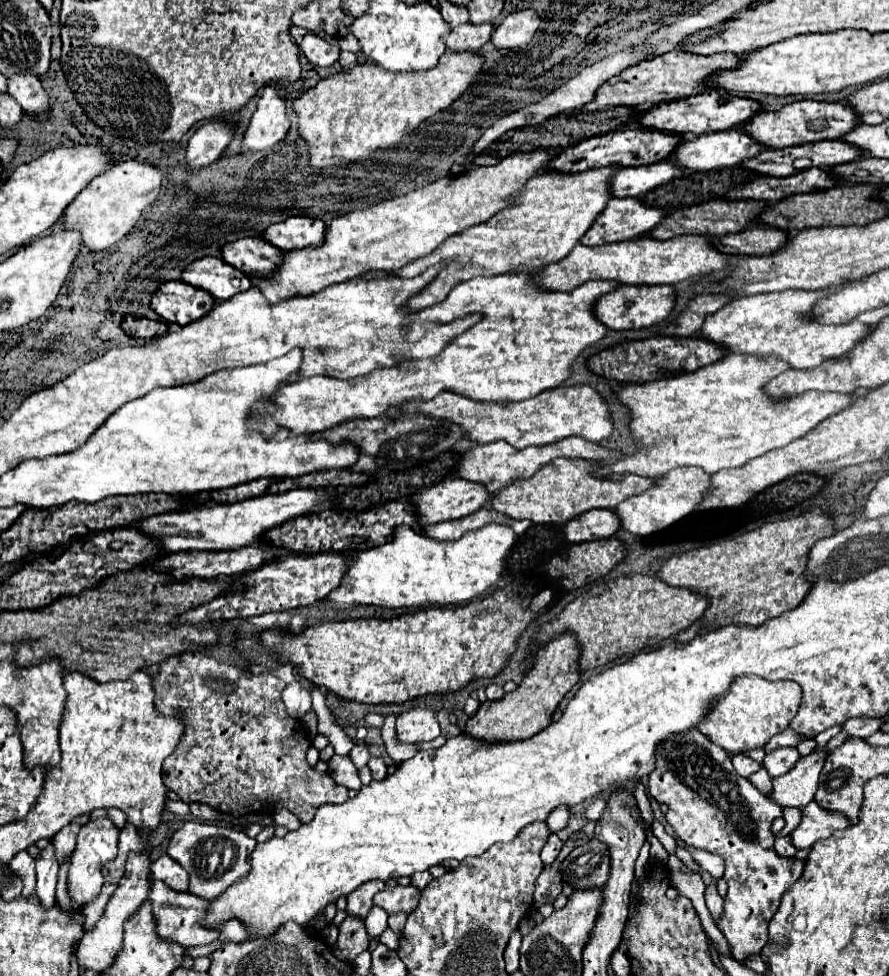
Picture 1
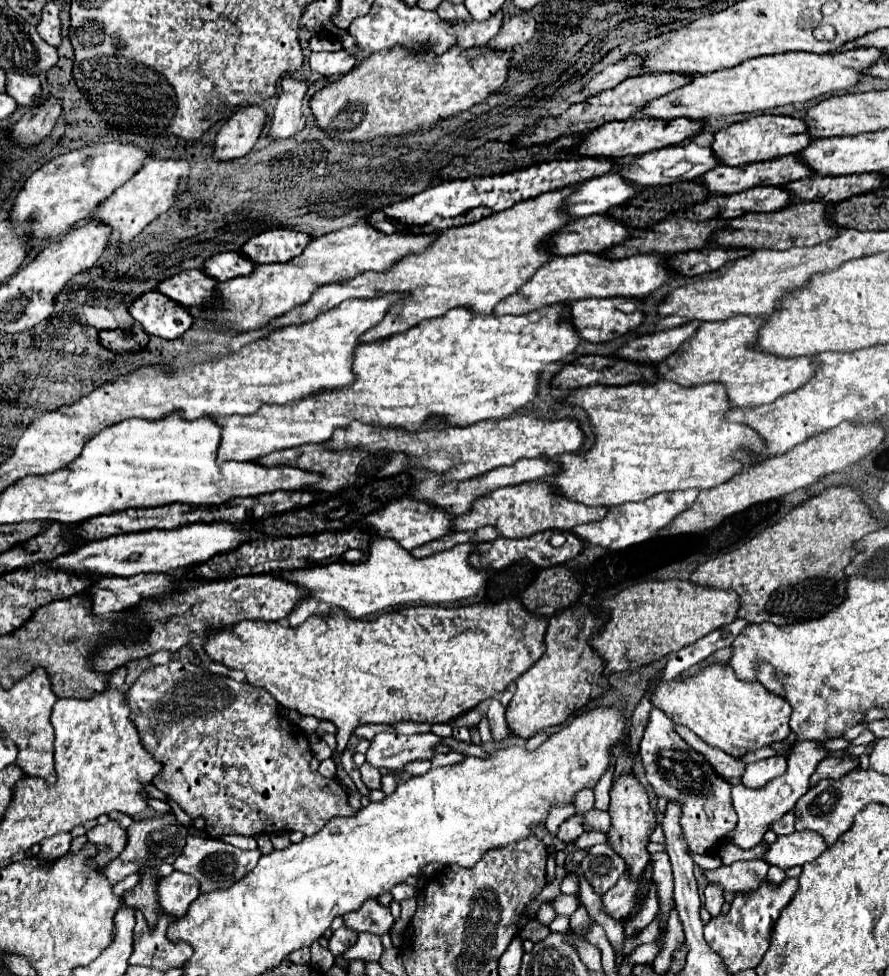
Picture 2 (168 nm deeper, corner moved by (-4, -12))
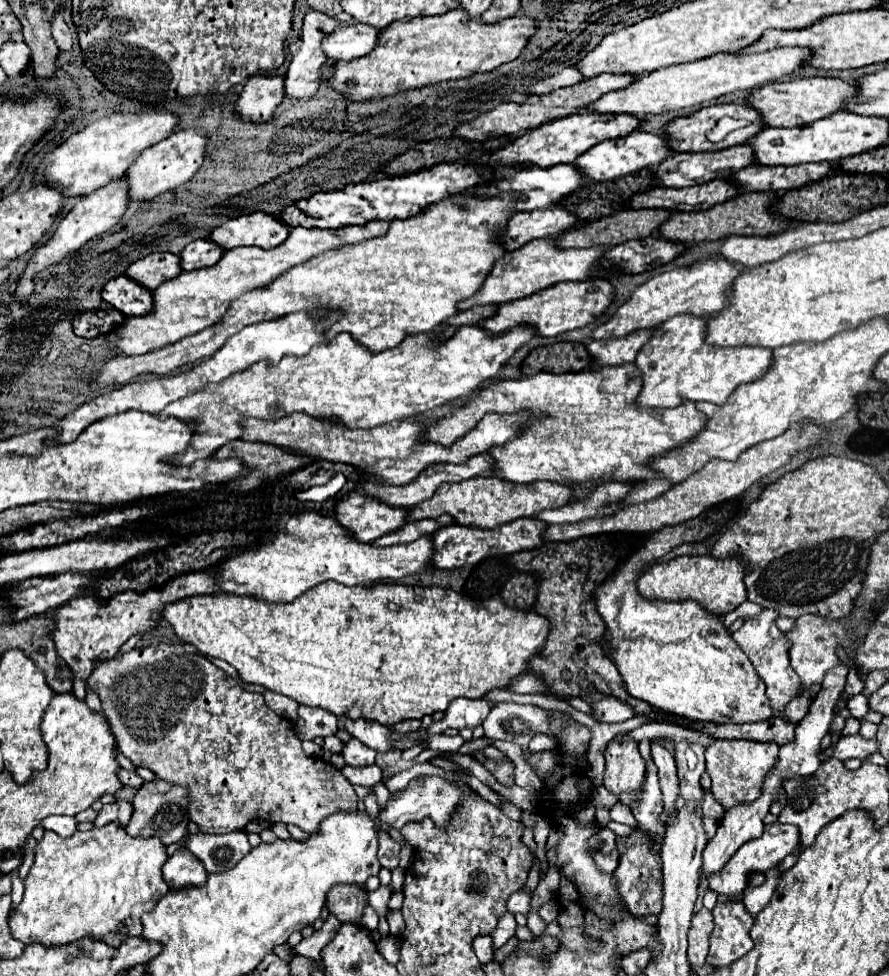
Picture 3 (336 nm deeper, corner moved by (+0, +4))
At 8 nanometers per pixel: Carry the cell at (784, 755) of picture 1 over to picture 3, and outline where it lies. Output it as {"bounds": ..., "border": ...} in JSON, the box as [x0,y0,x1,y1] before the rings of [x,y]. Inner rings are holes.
{"bounds":[705,740,779,810],"border":[[[713,740],[711,746],[705,748],[707,758],[707,774],[711,776],[711,792],[713,798],[723,804],[725,810],[737,804],[751,804],[761,796],[761,784],[769,774],[769,768],[777,764],[779,746],[773,742],[755,742],[755,740]]]}

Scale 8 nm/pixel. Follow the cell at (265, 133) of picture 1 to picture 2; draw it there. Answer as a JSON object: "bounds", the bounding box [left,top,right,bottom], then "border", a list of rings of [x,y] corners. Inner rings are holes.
{"bounds":[269,78,307,142],"border":[[[285,78],[281,84],[281,94],[277,98],[277,106],[269,126],[269,142],[281,142],[305,126],[305,116],[301,112],[301,100],[307,92],[307,82],[297,82],[293,78]]]}

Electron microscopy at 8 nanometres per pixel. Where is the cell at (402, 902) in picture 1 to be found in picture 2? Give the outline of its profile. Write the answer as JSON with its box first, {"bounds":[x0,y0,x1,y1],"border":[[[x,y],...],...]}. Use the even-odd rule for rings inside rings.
{"bounds":[345,900,393,934],"border":[[[367,900],[357,912],[349,912],[345,918],[345,926],[357,932],[373,932],[385,934],[393,926],[393,914],[387,906],[381,906],[377,900]]]}

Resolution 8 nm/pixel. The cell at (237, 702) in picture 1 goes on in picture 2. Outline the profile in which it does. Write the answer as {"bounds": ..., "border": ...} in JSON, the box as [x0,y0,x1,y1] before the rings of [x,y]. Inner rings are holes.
{"bounds":[127,660,355,838],"border":[[[173,660],[169,664],[163,664],[163,666],[151,666],[149,670],[145,670],[137,682],[127,690],[127,698],[129,698],[129,704],[133,708],[133,714],[131,714],[131,720],[135,722],[137,730],[139,730],[139,736],[141,736],[141,742],[143,746],[159,760],[163,762],[163,770],[161,774],[153,780],[153,784],[165,792],[173,802],[177,802],[191,818],[199,818],[203,816],[205,818],[205,824],[207,824],[207,830],[211,834],[211,838],[219,838],[221,834],[241,834],[241,836],[255,836],[255,834],[273,834],[273,832],[293,832],[293,830],[299,830],[303,832],[305,836],[309,834],[315,834],[317,830],[321,830],[331,818],[335,816],[353,816],[355,810],[349,806],[347,802],[347,792],[341,788],[341,784],[337,780],[329,780],[329,778],[323,778],[321,774],[315,774],[309,770],[309,762],[313,758],[311,754],[311,748],[309,748],[309,740],[307,740],[307,734],[297,726],[297,724],[291,724],[283,714],[279,714],[281,706],[277,704],[277,700],[273,700],[273,696],[261,688],[253,688],[251,684],[247,682],[235,682],[227,676],[217,676],[217,674],[211,674],[207,670],[203,670],[201,666],[195,666],[191,662],[179,662],[179,660]]]}

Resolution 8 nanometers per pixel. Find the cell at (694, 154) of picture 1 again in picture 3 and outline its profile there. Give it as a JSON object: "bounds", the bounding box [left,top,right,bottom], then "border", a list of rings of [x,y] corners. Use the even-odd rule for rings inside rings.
{"bounds":[575,130,671,182],"border":[[[635,130],[629,136],[621,136],[621,138],[615,138],[615,140],[607,140],[607,142],[595,144],[593,148],[583,152],[575,160],[575,168],[579,168],[583,178],[589,178],[589,180],[595,180],[595,182],[605,182],[605,180],[613,180],[613,178],[619,178],[619,176],[627,176],[631,172],[639,172],[643,168],[657,166],[669,154],[671,152],[667,148],[665,136],[657,136],[657,134],[647,134],[647,132]]]}

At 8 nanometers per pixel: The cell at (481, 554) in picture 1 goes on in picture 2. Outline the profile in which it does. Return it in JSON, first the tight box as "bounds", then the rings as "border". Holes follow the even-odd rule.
{"bounds":[285,538,491,626],"border":[[[375,538],[371,542],[369,558],[361,562],[333,562],[327,566],[313,566],[305,570],[285,572],[287,580],[293,580],[313,592],[303,600],[291,614],[289,624],[299,626],[311,616],[333,616],[337,610],[343,610],[349,618],[367,618],[371,614],[407,608],[415,604],[455,604],[467,600],[481,590],[491,574],[491,570],[473,568],[469,556],[477,550],[477,544],[457,544],[447,552],[439,552],[427,558],[413,558],[409,550],[401,548],[393,538]]]}

